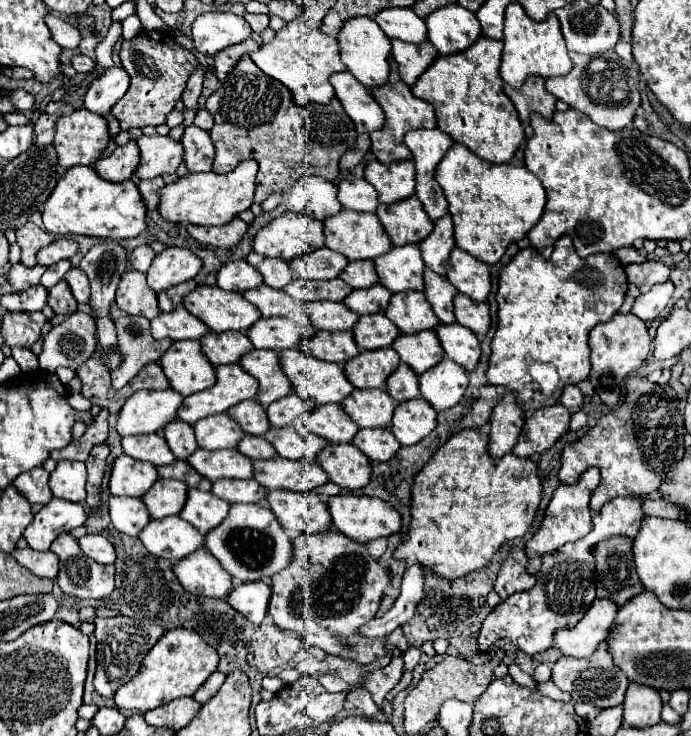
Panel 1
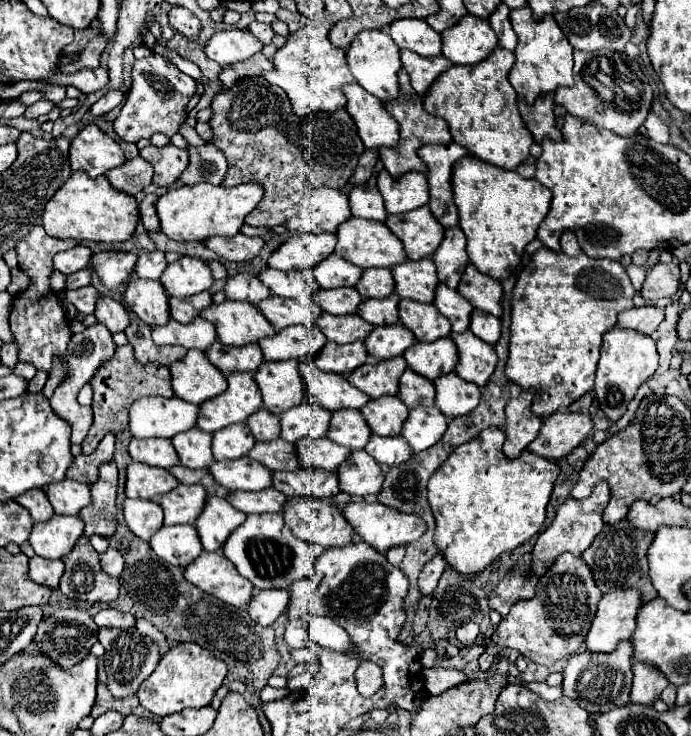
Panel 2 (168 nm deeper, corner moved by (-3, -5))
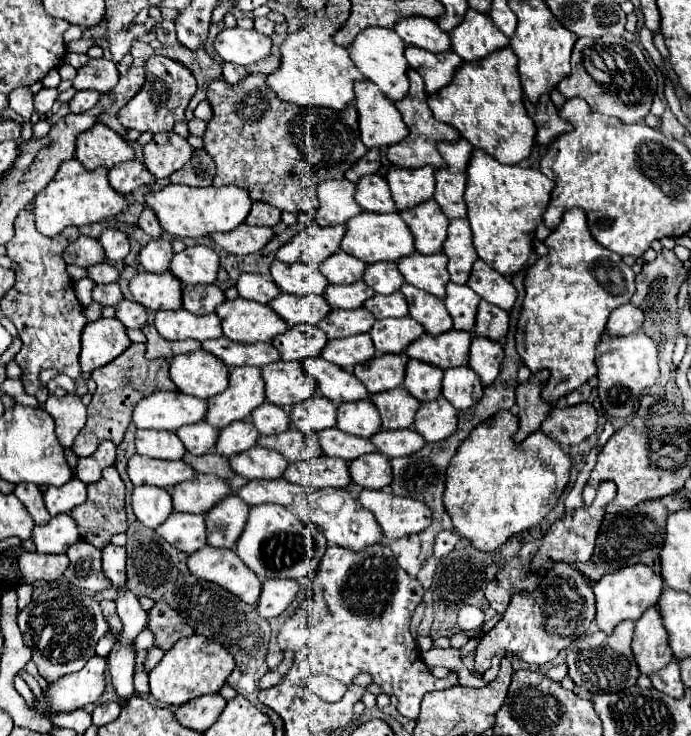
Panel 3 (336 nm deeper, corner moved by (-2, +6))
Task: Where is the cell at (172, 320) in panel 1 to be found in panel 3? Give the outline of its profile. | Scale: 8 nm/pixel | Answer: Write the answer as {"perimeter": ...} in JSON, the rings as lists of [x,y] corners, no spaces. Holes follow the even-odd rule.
{"perimeter":[[[184,308],[174,310],[174,312],[158,312],[154,318],[154,326],[160,336],[166,340],[184,340],[184,338],[194,338],[194,340],[208,340],[208,338],[220,338],[222,328],[218,316],[206,314],[206,316],[196,316]]]}

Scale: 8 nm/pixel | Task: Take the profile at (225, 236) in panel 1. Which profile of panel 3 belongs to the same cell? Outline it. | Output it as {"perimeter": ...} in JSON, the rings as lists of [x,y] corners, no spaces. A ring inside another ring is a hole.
{"perimeter":[[[240,224],[240,228],[234,228],[232,232],[212,234],[210,238],[214,240],[214,244],[218,248],[222,248],[230,254],[236,254],[236,256],[246,256],[246,254],[258,252],[272,236],[274,236],[272,228]]]}

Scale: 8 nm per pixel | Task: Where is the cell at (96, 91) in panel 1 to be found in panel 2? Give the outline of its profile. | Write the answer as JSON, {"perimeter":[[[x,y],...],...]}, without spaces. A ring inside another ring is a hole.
{"perimeter":[[[109,91],[105,93],[97,103],[93,103],[93,107],[89,109],[93,115],[105,115],[107,111],[111,111],[113,107],[117,107],[121,101],[125,99],[123,91]]]}

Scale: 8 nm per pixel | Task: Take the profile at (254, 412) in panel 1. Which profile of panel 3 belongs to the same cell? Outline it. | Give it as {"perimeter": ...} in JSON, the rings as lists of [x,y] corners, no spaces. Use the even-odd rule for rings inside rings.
{"perimeter":[[[268,400],[252,412],[252,424],[260,434],[280,434],[290,428],[290,414],[286,408],[270,404]]]}

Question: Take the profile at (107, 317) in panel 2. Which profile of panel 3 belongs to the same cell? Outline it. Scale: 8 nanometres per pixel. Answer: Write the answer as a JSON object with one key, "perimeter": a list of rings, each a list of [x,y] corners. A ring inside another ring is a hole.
{"perimeter":[[[120,300],[116,306],[116,320],[126,324],[126,328],[142,328],[146,324],[146,308],[132,300]]]}

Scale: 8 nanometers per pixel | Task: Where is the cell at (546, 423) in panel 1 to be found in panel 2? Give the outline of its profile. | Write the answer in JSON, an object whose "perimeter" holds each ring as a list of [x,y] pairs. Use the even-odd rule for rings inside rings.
{"perimeter":[[[557,411],[543,421],[543,427],[537,439],[527,447],[529,451],[557,461],[571,453],[575,447],[583,445],[583,441],[593,431],[593,419],[583,413]]]}

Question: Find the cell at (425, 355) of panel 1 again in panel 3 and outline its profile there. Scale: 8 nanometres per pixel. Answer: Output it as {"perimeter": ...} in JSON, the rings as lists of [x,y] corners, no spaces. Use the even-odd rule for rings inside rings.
{"perimeter":[[[448,330],[438,336],[422,334],[420,340],[408,346],[406,354],[408,358],[416,358],[420,362],[426,362],[444,370],[454,366],[464,366],[468,362],[470,338],[472,338],[470,332],[460,332],[460,330]]]}

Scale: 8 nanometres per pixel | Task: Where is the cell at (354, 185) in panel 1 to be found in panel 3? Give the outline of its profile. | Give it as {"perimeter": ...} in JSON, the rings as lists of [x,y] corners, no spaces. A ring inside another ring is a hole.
{"perimeter":[[[368,174],[356,182],[356,202],[366,212],[396,212],[396,206],[390,196],[390,188],[382,176]]]}

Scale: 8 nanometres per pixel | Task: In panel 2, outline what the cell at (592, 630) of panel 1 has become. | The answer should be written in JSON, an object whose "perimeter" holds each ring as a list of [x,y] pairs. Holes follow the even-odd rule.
{"perimeter":[[[621,589],[609,591],[603,595],[597,607],[597,615],[585,639],[589,651],[597,653],[611,653],[615,651],[617,643],[629,639],[635,631],[635,617],[641,601],[641,591]]]}

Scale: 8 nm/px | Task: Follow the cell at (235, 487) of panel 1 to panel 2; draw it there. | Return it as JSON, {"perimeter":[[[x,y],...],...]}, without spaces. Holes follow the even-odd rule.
{"perimeter":[[[269,487],[269,489],[263,489],[263,491],[257,491],[257,493],[251,493],[251,491],[233,491],[229,493],[227,501],[243,511],[243,513],[269,513],[269,511],[283,511],[283,505],[287,501],[287,495],[279,493],[277,489]]]}

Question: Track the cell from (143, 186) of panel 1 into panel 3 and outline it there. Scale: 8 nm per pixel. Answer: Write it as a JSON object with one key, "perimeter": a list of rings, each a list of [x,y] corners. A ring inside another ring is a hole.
{"perimeter":[[[148,206],[142,210],[140,220],[138,220],[138,226],[140,226],[146,234],[150,234],[152,238],[158,238],[158,236],[162,234],[162,228],[160,228],[160,224],[158,224],[158,218],[156,218],[156,214],[152,212],[152,208],[148,208]]]}

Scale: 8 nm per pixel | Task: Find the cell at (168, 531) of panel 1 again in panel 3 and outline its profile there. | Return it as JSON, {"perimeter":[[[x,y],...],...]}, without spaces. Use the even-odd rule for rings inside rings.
{"perimeter":[[[172,512],[158,528],[156,534],[162,536],[174,548],[192,554],[206,544],[204,514],[180,514]]]}

